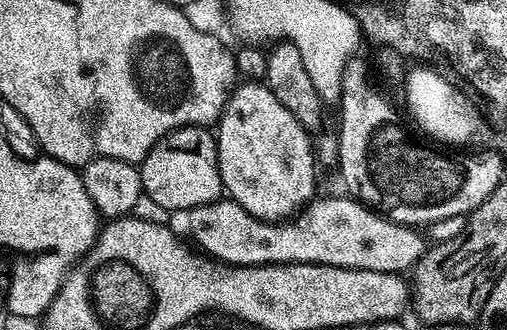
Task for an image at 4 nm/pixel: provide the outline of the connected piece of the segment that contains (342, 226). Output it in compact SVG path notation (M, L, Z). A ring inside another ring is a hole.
M350 195L343 197L323 197L312 200L298 210L290 219L282 221L263 221L259 217L249 215L245 207L236 201L220 199L201 203L192 209L177 209L170 214L171 229L180 235L192 237L198 248L208 258L225 265L292 265L292 263L313 263L314 265L332 265L346 269L360 269L361 271L385 271L400 275L414 270L429 249L428 242L418 228L409 225L398 225L389 221L374 209L368 209L362 201L356 201Z

